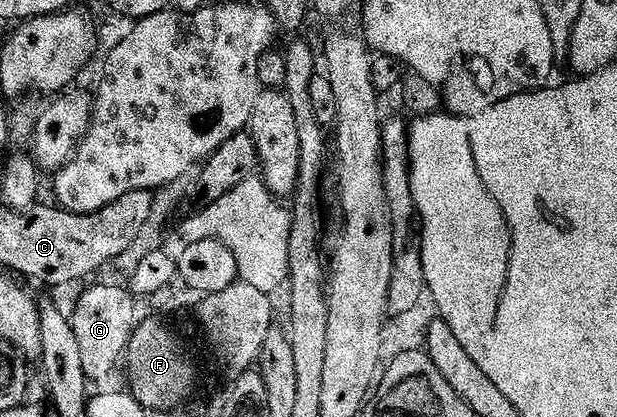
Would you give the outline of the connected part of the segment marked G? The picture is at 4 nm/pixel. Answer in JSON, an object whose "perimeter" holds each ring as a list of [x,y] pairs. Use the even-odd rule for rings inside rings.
{"perimeter":[[[91,286],[75,302],[75,311],[70,311],[69,321],[73,328],[73,336],[77,336],[77,345],[81,351],[81,364],[85,368],[88,379],[95,380],[98,374],[107,374],[115,365],[124,361],[131,333],[137,325],[135,318],[137,298],[131,291],[122,286]]]}

